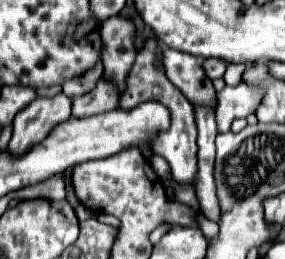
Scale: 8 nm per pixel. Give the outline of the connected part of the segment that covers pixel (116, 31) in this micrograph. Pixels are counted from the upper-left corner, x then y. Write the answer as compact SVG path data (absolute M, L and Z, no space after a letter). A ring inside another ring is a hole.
M109 18L101 24L101 40L105 40L105 52L101 54L103 72L115 80L119 92L125 88L125 76L135 60L135 26L121 18Z

